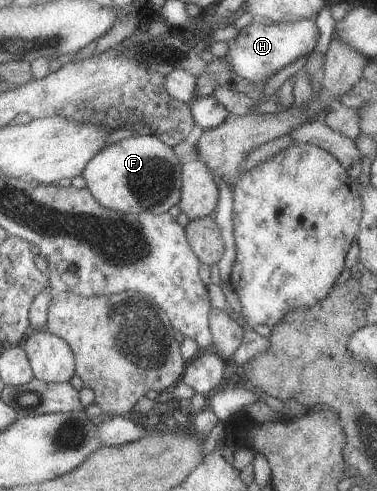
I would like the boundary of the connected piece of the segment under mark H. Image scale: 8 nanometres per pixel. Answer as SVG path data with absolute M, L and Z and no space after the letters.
M313 18L263 25L252 20L238 31L234 39L227 42L224 59L228 61L232 73L250 83L266 83L274 73L293 63L298 57L316 49L319 31Z

